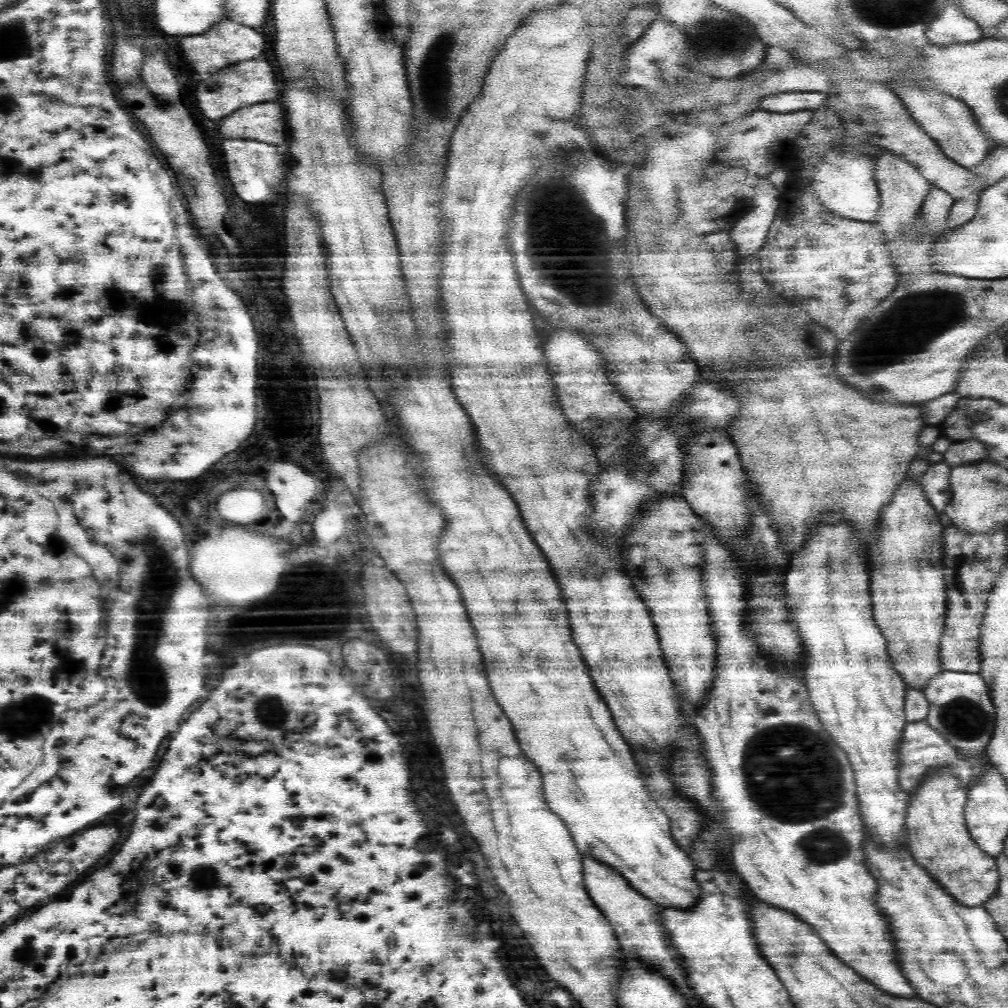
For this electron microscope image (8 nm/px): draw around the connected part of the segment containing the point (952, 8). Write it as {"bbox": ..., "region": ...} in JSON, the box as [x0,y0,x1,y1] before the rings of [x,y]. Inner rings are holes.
{"bbox":[926,4,981,46],"region":[[[948,4],[944,10],[928,24],[926,32],[932,46],[950,46],[950,44],[964,44],[980,40],[981,26],[968,18],[956,4]]]}

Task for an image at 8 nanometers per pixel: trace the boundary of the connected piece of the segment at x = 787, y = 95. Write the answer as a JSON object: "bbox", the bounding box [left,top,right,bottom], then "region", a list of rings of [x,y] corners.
{"bbox":[760,92,826,112],"region":[[[784,92],[776,96],[766,96],[760,102],[760,108],[772,112],[792,112],[792,110],[817,108],[824,104],[826,98],[824,92]]]}

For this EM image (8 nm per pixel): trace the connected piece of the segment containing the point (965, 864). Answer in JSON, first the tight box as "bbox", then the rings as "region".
{"bbox":[907,772,999,907],"region":[[[934,772],[924,778],[920,787],[912,793],[912,802],[907,811],[907,824],[909,826],[908,847],[913,860],[918,867],[924,869],[925,874],[937,882],[945,894],[950,894],[953,902],[964,907],[982,907],[996,895],[999,888],[998,866],[994,857],[984,852],[970,837],[965,822],[965,805],[968,791],[964,791],[957,782],[957,778],[949,772]]]}

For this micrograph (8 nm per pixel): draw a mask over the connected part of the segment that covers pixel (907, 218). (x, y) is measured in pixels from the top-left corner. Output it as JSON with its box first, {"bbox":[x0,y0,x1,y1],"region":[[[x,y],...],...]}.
{"bbox":[873,154,932,237],"region":[[[888,154],[880,156],[874,162],[873,178],[876,179],[879,195],[882,198],[882,208],[879,210],[876,221],[881,224],[881,228],[886,233],[886,236],[893,237],[895,235],[893,234],[894,228],[900,228],[900,224],[909,226],[916,220],[916,216],[920,212],[924,198],[930,192],[932,184],[924,178],[923,173],[918,172],[916,168],[912,168],[912,164],[904,162],[898,156],[894,156],[894,160],[890,160]]]}

